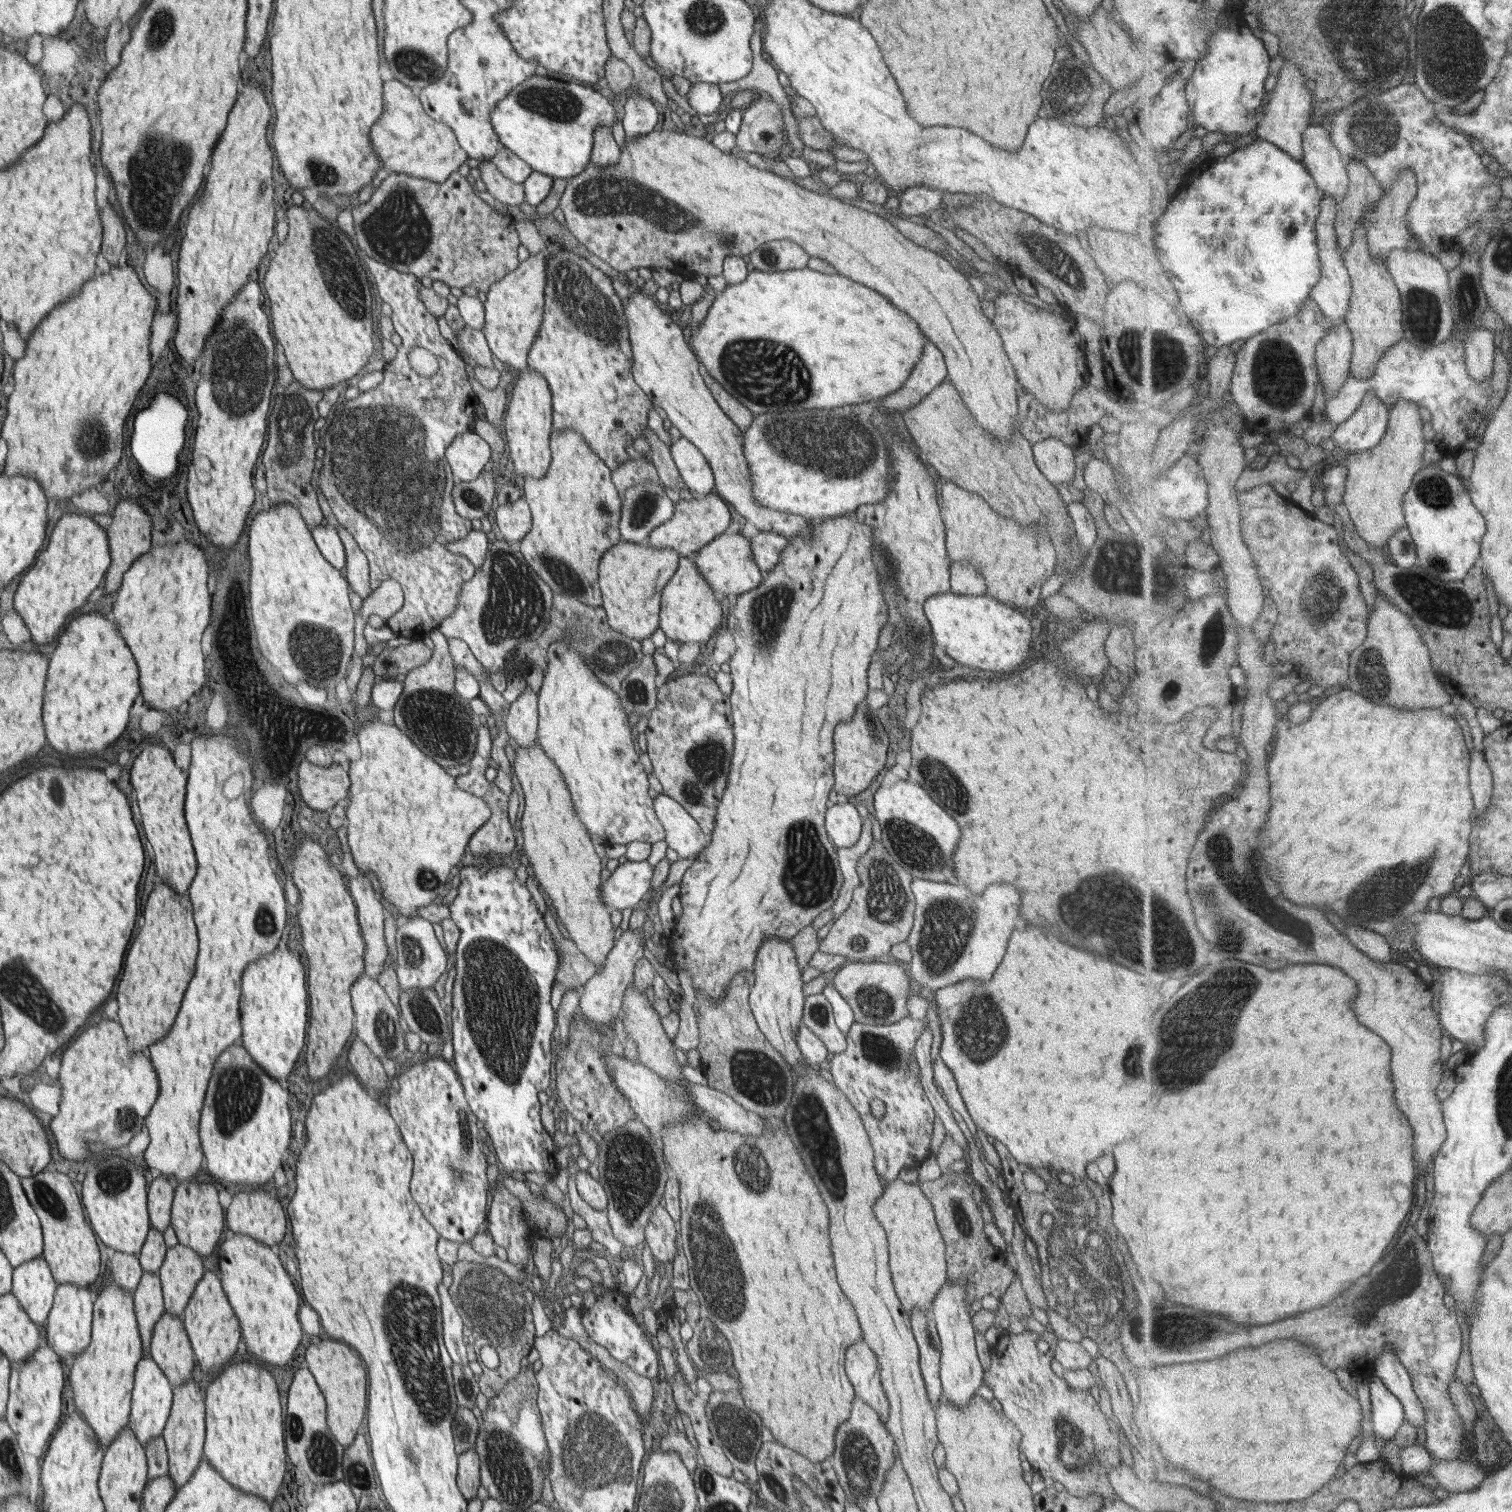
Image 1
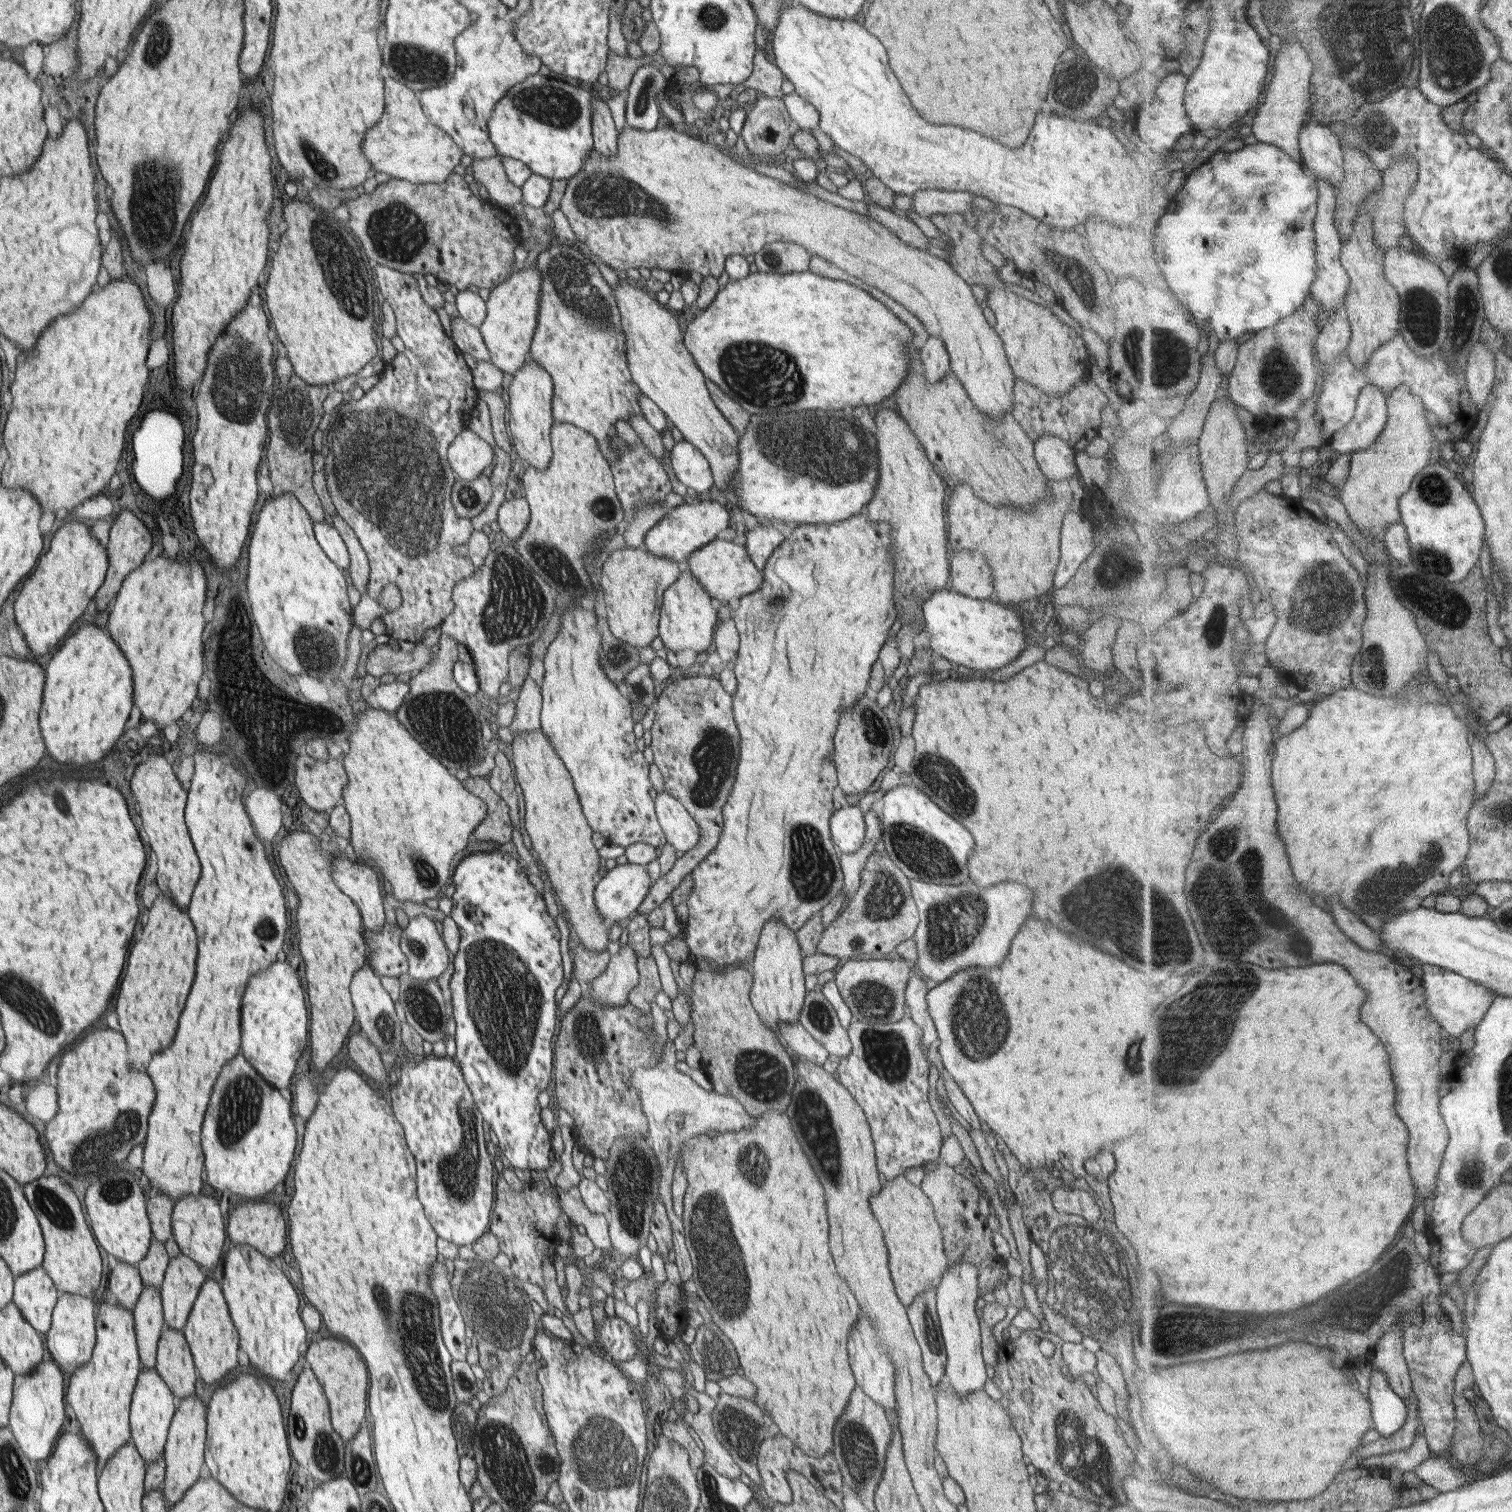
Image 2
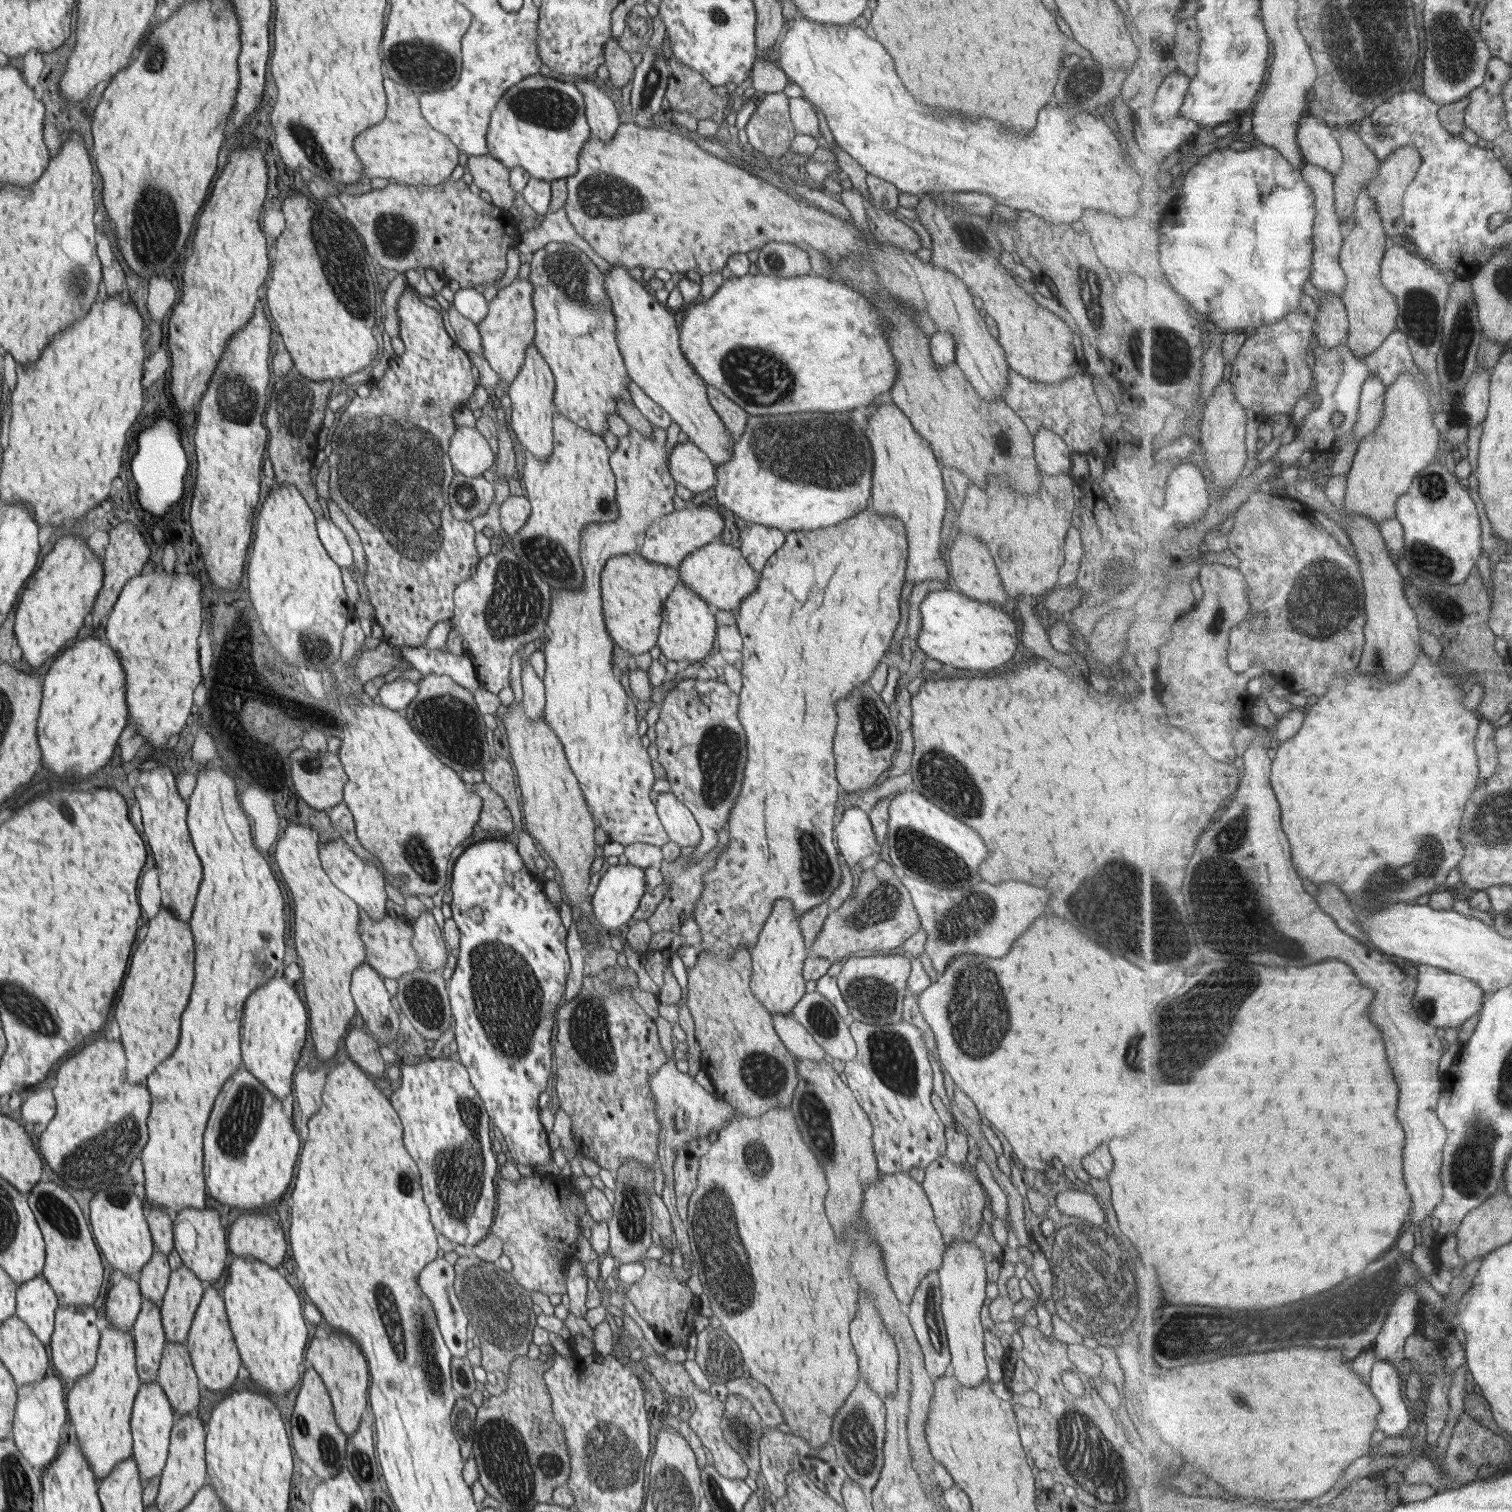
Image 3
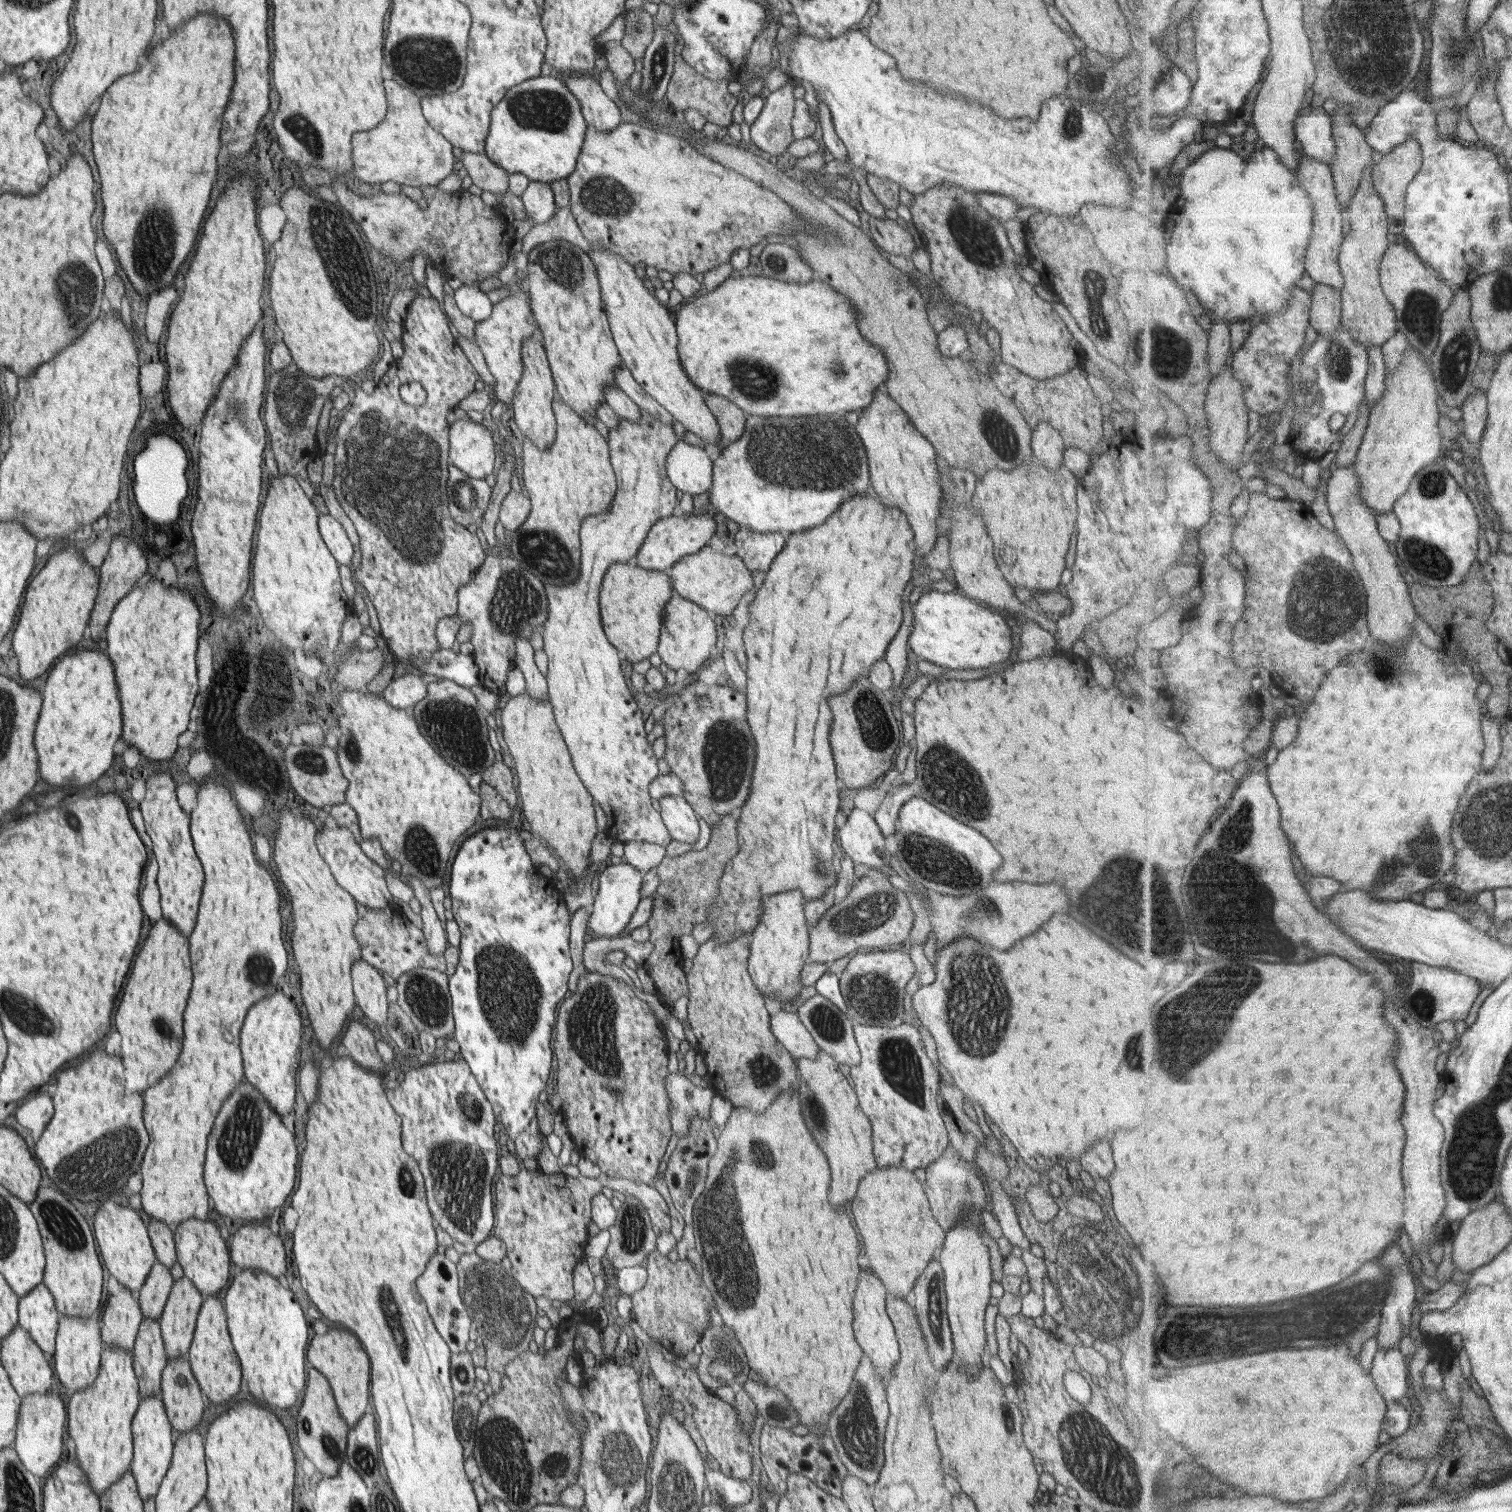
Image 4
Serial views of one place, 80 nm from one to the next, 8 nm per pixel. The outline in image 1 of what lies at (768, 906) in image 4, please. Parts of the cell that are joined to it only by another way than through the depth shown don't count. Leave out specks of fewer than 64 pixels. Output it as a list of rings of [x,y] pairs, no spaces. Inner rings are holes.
[[[766,937],[757,950],[755,965],[752,970],[755,976],[754,986],[749,992],[749,1005],[757,1025],[764,1033],[772,1048],[782,1054],[782,1058],[791,1069],[802,1065],[802,1052],[796,1043],[796,1034],[803,1020],[805,996],[802,987],[801,968],[792,943],[780,937]]]

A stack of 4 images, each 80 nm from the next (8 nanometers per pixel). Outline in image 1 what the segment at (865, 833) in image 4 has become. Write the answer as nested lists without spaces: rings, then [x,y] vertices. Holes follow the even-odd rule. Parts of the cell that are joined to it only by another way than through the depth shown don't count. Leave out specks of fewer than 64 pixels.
[[[856,803],[829,804],[825,816],[825,829],[837,849],[850,849],[861,835],[863,819]]]

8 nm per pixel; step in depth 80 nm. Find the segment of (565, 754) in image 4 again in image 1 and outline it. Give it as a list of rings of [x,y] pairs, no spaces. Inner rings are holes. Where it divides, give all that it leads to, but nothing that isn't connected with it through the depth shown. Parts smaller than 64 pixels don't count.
[[[534,743],[531,747],[518,747],[515,750],[514,776],[520,782],[522,792],[526,794],[524,814],[520,822],[520,833],[524,837],[523,860],[529,868],[530,876],[533,876],[539,888],[547,900],[552,902],[560,929],[572,939],[581,953],[597,966],[597,972],[603,969],[607,954],[615,945],[614,927],[610,921],[610,912],[603,900],[601,900],[602,859],[596,854],[596,850],[590,841],[590,835],[585,829],[584,823],[573,809],[573,800],[569,792],[569,786],[565,784],[560,769],[556,763],[545,754],[544,749]]]

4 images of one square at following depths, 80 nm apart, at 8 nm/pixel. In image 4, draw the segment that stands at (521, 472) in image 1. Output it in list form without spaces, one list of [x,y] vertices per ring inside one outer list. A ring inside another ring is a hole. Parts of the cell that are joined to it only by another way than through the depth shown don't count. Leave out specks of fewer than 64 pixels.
[[[530,335],[521,343],[523,375],[514,393],[514,420],[522,434],[535,442],[539,449],[545,451],[552,444],[557,431],[557,422],[553,411],[553,400],[556,397],[555,382],[549,368],[547,352],[543,342]]]

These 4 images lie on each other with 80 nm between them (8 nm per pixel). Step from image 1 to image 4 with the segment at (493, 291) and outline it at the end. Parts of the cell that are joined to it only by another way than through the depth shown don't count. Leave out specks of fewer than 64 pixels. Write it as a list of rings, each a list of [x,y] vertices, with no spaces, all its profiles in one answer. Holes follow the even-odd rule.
[[[525,284],[522,291],[514,286],[512,294],[493,305],[491,315],[484,321],[475,323],[474,341],[485,356],[488,369],[493,374],[495,383],[489,387],[494,401],[500,401],[513,407],[514,393],[523,375],[521,357],[522,341],[536,330],[536,322],[529,304],[529,291]]]

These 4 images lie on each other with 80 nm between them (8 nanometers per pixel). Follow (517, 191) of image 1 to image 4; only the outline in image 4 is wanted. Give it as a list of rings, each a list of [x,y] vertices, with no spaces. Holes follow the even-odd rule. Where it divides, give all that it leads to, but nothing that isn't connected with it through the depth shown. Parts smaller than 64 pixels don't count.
[[[464,152],[461,159],[472,182],[482,190],[492,192],[500,202],[502,200],[500,196],[509,188],[510,174],[490,161],[484,153]]]

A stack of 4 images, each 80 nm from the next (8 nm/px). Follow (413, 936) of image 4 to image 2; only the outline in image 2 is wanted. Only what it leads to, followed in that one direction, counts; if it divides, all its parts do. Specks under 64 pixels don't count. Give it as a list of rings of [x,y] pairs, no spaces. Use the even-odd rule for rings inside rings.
[[[385,922],[379,931],[364,929],[368,963],[379,976],[396,978],[408,973],[409,960],[401,949],[402,935],[403,928],[398,923],[390,925]]]

